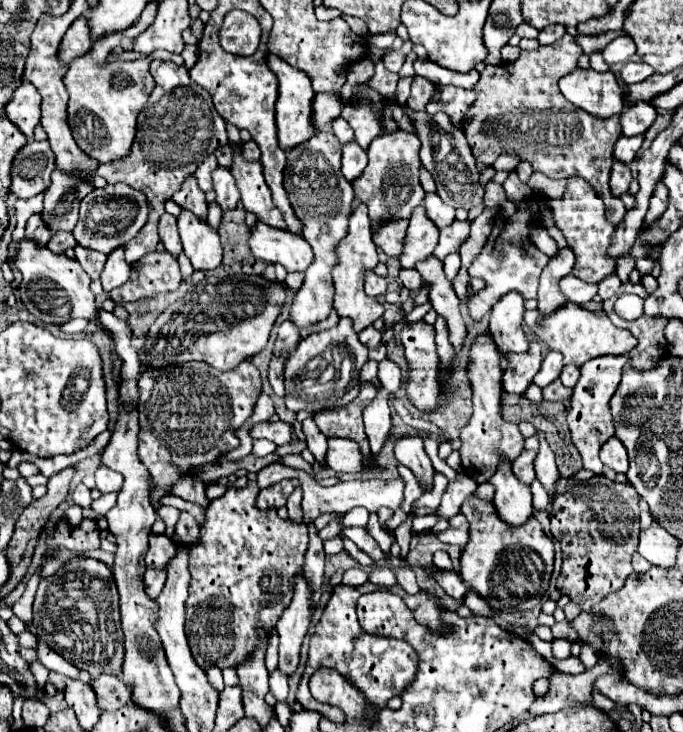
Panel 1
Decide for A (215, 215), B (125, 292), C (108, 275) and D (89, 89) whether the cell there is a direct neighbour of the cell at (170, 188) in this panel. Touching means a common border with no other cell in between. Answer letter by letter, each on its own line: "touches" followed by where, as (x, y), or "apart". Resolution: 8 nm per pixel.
A: apart
B: touches (143, 255)
C: touches (125, 257)
D: touches (137, 121)

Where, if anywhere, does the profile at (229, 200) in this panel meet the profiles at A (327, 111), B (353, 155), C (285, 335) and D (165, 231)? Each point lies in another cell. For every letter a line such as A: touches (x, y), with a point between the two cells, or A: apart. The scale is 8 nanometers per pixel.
A: apart
B: apart
C: apart
D: apart

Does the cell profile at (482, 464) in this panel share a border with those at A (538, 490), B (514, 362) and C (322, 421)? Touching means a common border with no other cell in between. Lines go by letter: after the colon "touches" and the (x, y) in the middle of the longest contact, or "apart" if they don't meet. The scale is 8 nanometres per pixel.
A: apart
B: touches (502, 374)
C: apart

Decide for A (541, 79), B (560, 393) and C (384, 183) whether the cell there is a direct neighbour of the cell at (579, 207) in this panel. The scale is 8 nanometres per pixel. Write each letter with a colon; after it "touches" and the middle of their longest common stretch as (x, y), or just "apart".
A: touches (588, 183)
B: apart
C: apart

